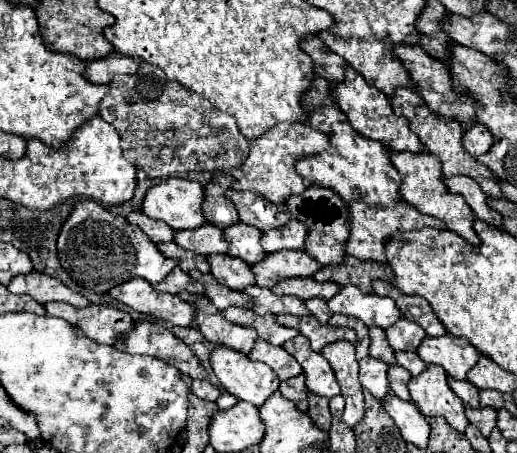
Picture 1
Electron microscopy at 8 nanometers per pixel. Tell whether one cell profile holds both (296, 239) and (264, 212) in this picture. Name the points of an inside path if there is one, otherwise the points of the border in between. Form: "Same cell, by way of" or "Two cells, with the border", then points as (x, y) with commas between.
Two cells, with the border (262, 232), (277, 229), (278, 227), (283, 227), (286, 223), (289, 223), (289, 220), (291, 218)

